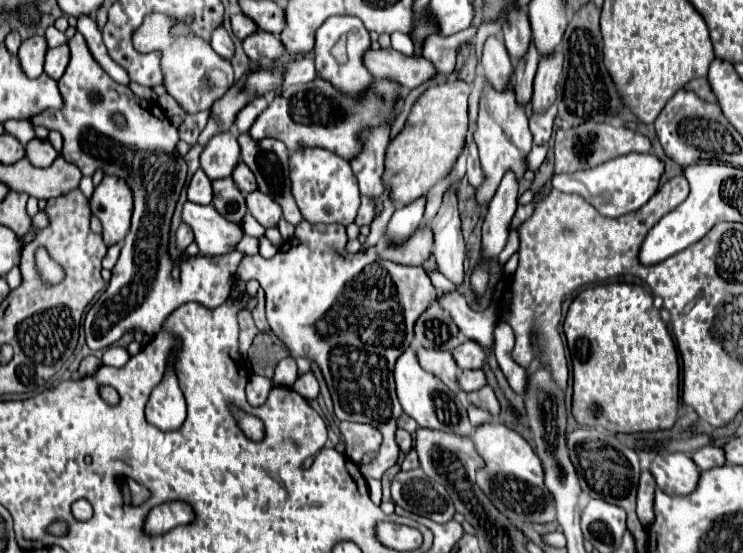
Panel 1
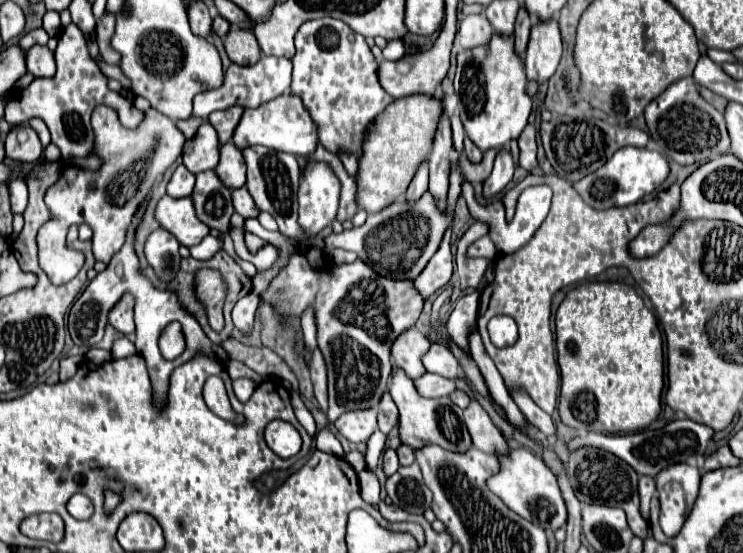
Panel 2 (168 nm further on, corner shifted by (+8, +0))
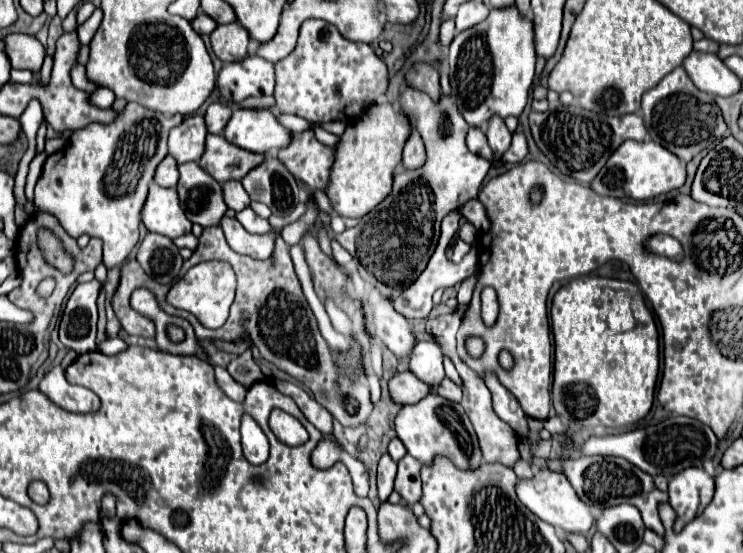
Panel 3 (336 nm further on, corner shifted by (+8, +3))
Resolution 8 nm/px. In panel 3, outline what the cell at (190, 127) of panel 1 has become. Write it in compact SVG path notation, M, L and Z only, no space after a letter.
M248 56L242 62L226 64L218 72L220 102L240 104L246 98L272 96L276 88L276 72L270 60Z

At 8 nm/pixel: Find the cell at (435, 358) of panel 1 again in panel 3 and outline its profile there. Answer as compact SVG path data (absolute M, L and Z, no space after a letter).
M370 292L370 308L372 308L372 320L376 336L386 344L386 348L398 358L408 358L412 354L412 348L416 344L414 330L410 322L400 316L394 306L378 292Z

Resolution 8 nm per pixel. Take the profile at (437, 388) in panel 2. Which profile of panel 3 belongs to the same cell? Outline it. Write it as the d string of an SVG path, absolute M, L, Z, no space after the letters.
M400 372L390 382L390 396L398 404L416 404L424 396L430 394L428 384L424 384L418 376L412 376L412 372Z

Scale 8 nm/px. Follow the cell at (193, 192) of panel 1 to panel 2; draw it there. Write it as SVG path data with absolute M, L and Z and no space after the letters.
M178 165L172 179L166 185L166 193L170 197L190 197L194 181L196 181L194 175L184 165Z

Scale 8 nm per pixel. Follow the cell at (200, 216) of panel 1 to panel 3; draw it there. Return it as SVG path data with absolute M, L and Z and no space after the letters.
M154 182L150 184L150 192L142 208L142 222L150 232L158 232L168 238L178 238L192 232L192 222L180 208L176 188L162 188Z

